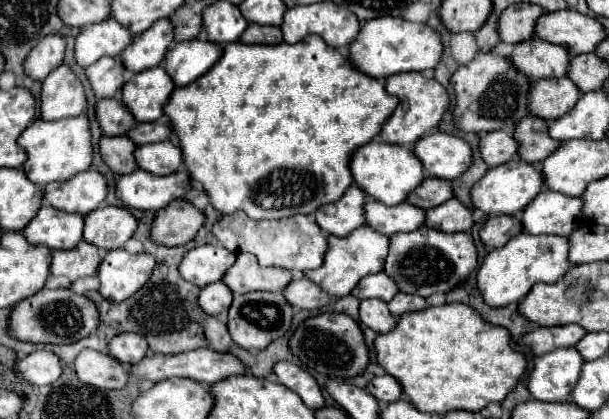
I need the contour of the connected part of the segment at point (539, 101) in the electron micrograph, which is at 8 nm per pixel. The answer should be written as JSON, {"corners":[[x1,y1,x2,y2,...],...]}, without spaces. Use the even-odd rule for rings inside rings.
{"corners":[[568,77,540,79,530,87,530,113,554,121,570,111,580,99,580,89]]}

